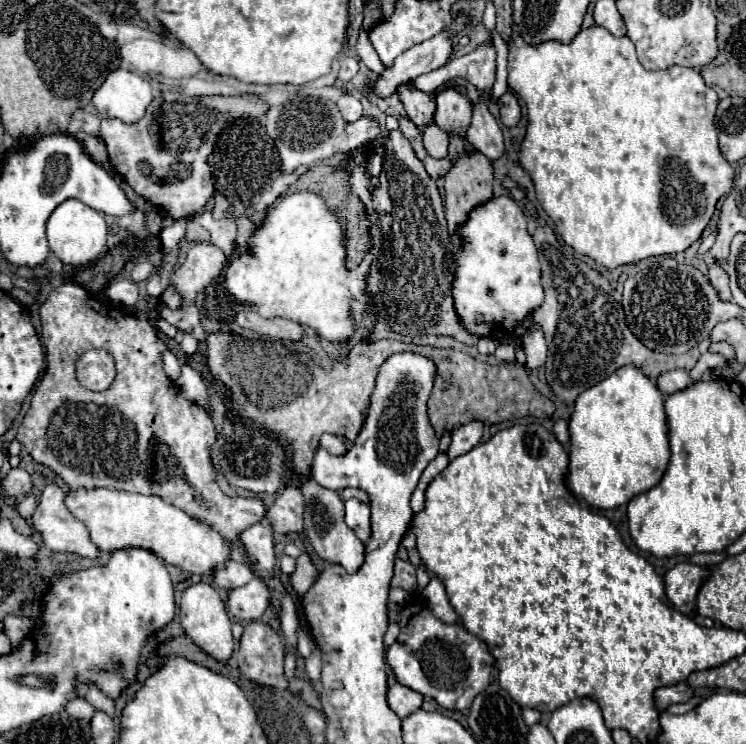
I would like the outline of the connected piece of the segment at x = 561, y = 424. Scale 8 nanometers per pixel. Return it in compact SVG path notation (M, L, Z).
M556 420L556 422L554 422L552 432L554 432L554 436L558 438L558 442L560 442L560 444L564 444L564 446L568 444L570 436L568 436L568 424L566 424L566 420Z

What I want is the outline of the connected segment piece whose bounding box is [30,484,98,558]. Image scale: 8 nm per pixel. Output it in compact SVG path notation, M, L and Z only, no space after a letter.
M46 484L42 496L40 496L40 504L36 506L34 510L34 516L32 516L32 526L34 530L42 536L42 542L46 548L54 550L54 552L76 552L80 556L86 556L86 558L96 558L98 556L98 548L96 544L90 542L90 534L86 530L86 526L82 522L78 522L64 506L64 492L56 486L56 484Z

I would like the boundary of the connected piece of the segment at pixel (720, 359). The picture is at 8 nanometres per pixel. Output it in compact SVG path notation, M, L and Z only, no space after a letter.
M706 352L706 354L702 354L700 356L700 360L694 364L694 368L690 370L690 378L696 382L696 380L700 380L700 376L704 374L704 370L708 368L708 370L712 370L712 368L716 368L716 366L720 366L720 364L724 364L726 360L724 360L724 356L722 354L712 354L712 352Z

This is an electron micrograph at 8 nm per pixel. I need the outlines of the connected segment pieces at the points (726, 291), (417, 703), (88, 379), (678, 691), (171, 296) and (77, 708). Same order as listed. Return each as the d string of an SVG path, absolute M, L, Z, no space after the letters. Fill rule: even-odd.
M710 264L710 270L708 270L708 278L712 282L712 286L718 290L720 298L722 300L730 300L730 288L728 288L728 274L724 272L724 268L720 264Z
M394 682L388 688L388 706L398 714L398 718L406 718L408 714L412 714L414 710L418 710L422 706L422 694L414 692L412 688L406 688L398 682Z
M88 350L80 356L76 364L76 374L82 386L100 392L108 388L116 376L114 360L106 350Z
M678 682L678 684L672 684L672 686L662 686L662 688L656 688L656 692L654 692L654 706L658 710L664 710L670 704L688 702L692 696L694 696L694 690L686 682Z
M172 284L164 290L164 294L160 296L160 300L168 306L168 308L182 308L184 298L180 296L180 292L176 292L176 288L172 288Z
M72 698L68 700L68 704L64 706L64 710L74 716L74 718L84 718L84 720L90 720L92 714L94 714L94 706L90 706L84 698Z

